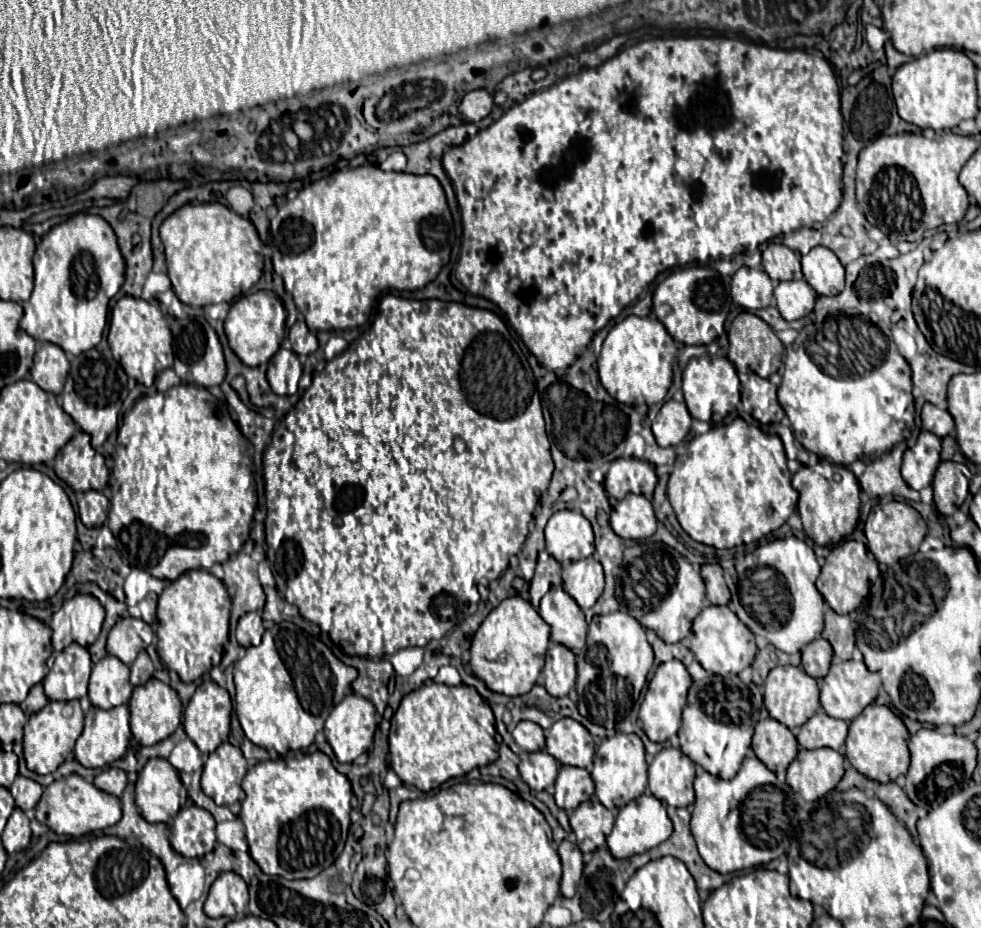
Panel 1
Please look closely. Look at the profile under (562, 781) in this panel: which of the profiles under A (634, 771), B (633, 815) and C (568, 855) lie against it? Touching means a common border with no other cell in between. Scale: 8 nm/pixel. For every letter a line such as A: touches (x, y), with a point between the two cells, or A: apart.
A: touches (593, 782)
B: apart
C: apart

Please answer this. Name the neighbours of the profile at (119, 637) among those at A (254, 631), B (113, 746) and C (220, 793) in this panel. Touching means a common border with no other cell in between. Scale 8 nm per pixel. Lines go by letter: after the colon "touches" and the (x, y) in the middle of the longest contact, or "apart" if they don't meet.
A: apart
B: apart
C: apart

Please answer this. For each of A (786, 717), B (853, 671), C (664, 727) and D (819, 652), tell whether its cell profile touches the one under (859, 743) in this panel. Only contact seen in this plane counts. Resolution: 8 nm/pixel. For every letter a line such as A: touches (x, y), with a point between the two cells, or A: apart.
A: apart
B: touches (861, 711)
C: apart
D: apart

